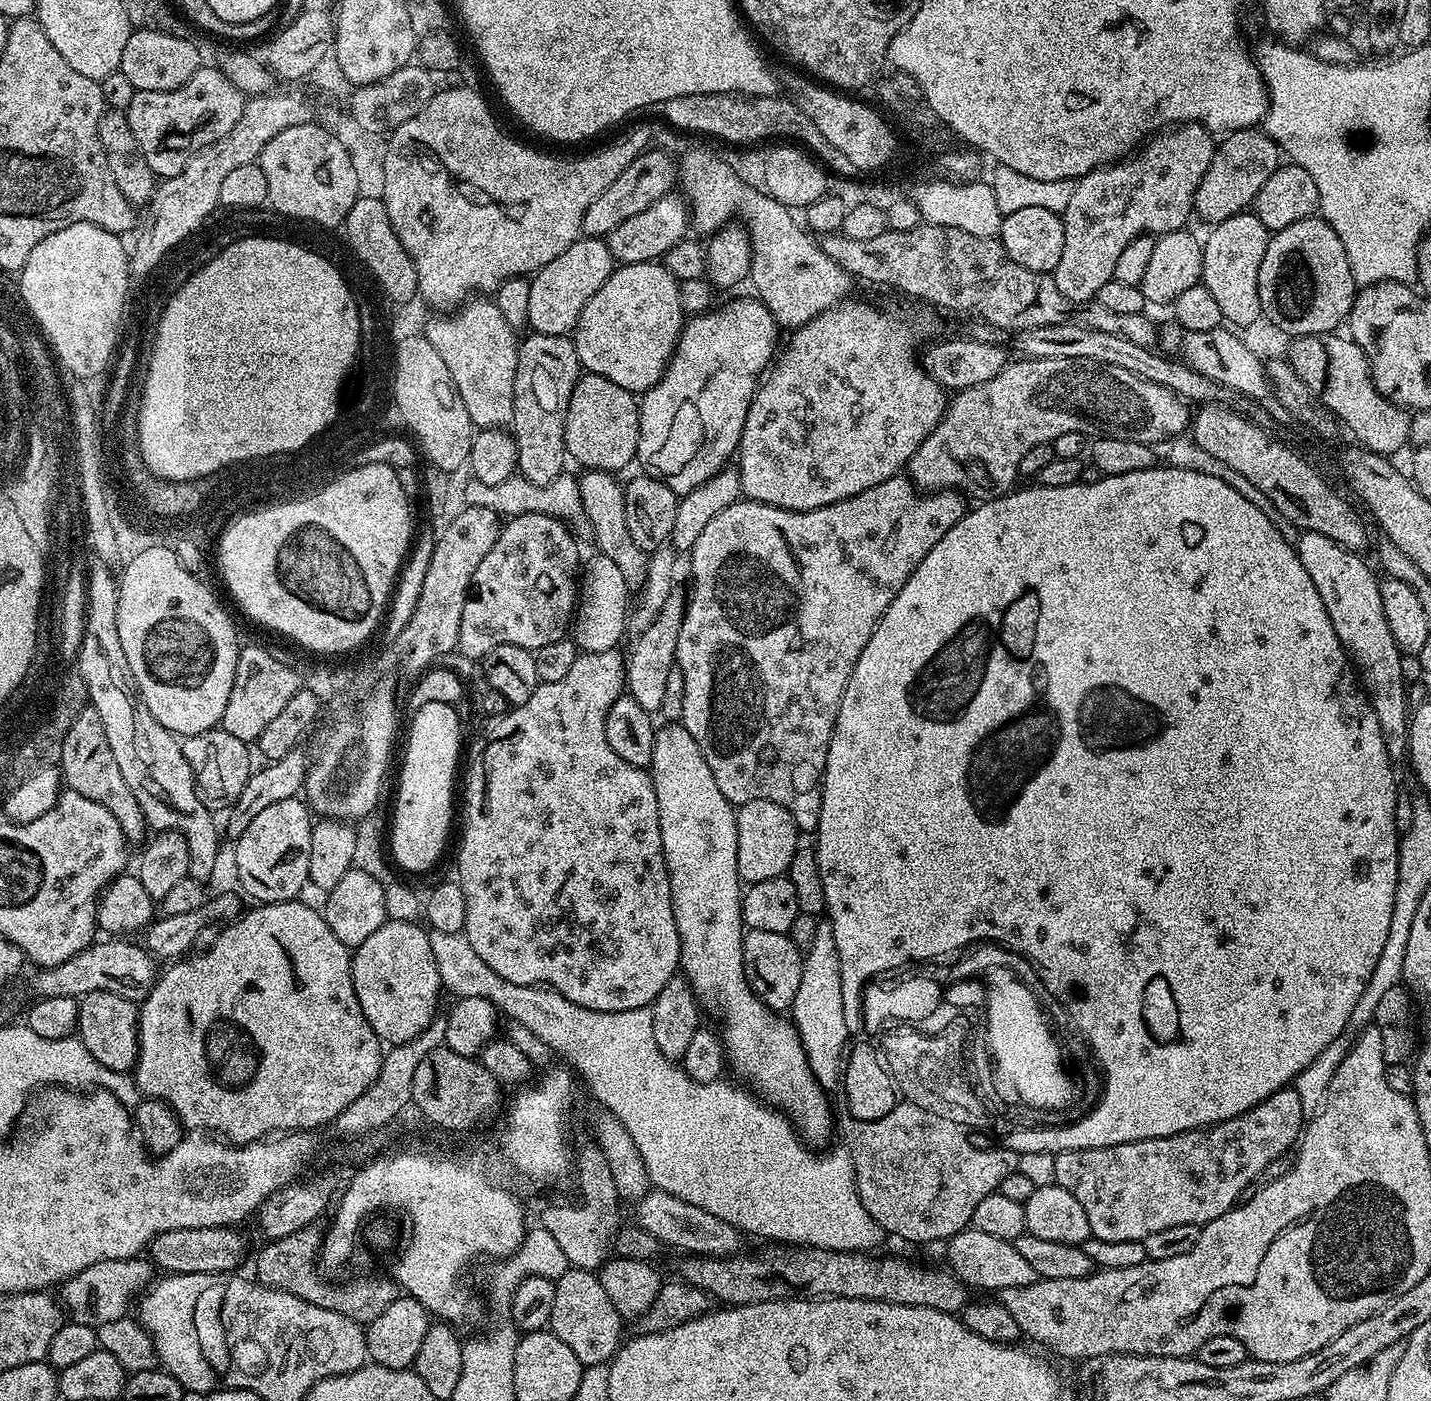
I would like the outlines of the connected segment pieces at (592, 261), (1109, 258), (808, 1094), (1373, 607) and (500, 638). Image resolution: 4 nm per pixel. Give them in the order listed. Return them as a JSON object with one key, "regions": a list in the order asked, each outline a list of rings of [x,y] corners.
{"regions":[[[[584,236],[566,246],[566,250],[562,250],[562,254],[554,258],[554,262],[546,262],[546,266],[539,268],[531,277],[528,328],[542,334],[569,335],[575,329],[586,302],[590,302],[594,294],[598,294],[613,271],[614,261],[607,239]]],[[[1181,122],[1155,133],[1131,158],[1096,168],[1093,172],[1079,177],[1072,185],[1070,202],[1062,213],[1062,258],[1058,258],[1054,273],[1056,285],[1058,290],[1062,290],[1064,298],[1073,300],[1076,304],[1083,304],[1084,301],[1095,298],[1098,290],[1102,290],[1102,286],[1112,280],[1114,265],[1122,255],[1122,250],[1126,250],[1126,246],[1130,246],[1136,236],[1181,231],[1187,225],[1184,223],[1190,218],[1193,219],[1196,191],[1206,170],[1210,170],[1210,162],[1217,147],[1213,133],[1204,125]]],[[[664,722],[656,729],[654,738],[654,748],[652,762],[650,765],[650,775],[654,794],[658,798],[658,818],[660,819],[660,829],[662,830],[662,846],[664,847],[664,861],[668,867],[668,877],[670,878],[670,890],[672,891],[672,909],[674,910],[674,922],[678,926],[678,938],[680,939],[680,966],[679,971],[682,973],[689,986],[692,987],[692,993],[696,996],[697,1001],[705,1009],[716,1012],[720,1019],[720,1028],[718,1035],[724,1046],[727,1067],[733,1072],[737,1081],[743,1082],[759,1099],[765,1104],[776,1109],[777,1112],[783,1112],[787,1119],[791,1120],[793,1128],[800,1134],[800,1139],[812,1146],[824,1146],[829,1143],[828,1135],[832,1132],[832,1108],[828,1105],[829,1093],[816,1081],[814,1074],[810,1070],[810,1062],[806,1062],[806,1050],[802,1050],[800,1036],[796,1032],[796,1025],[792,1023],[787,1015],[779,1012],[773,1012],[766,1007],[762,1001],[757,998],[744,977],[744,967],[742,966],[742,942],[744,941],[745,927],[744,919],[740,913],[740,901],[742,899],[742,881],[738,874],[738,826],[736,825],[736,808],[718,790],[718,782],[714,782],[714,774],[710,774],[710,766],[706,766],[706,758],[702,758],[702,750],[698,750],[698,742],[690,738],[690,730],[686,730],[683,723]]],[[[1301,531],[1300,541],[1294,547],[1302,566],[1306,566],[1306,574],[1310,574],[1310,582],[1314,582],[1318,590],[1318,598],[1322,598],[1322,606],[1326,606],[1326,614],[1330,614],[1330,626],[1334,626],[1334,634],[1338,634],[1340,645],[1352,661],[1374,714],[1378,714],[1378,730],[1382,730],[1386,754],[1393,765],[1403,765],[1408,759],[1410,715],[1408,684],[1404,680],[1406,660],[1394,642],[1394,634],[1390,634],[1380,580],[1372,573],[1371,566],[1363,560],[1365,557],[1361,553],[1338,546],[1334,538],[1326,538],[1326,534],[1321,532]]],[[[546,514],[513,516],[501,527],[494,546],[490,546],[490,554],[486,554],[486,558],[482,558],[482,562],[478,562],[478,570],[474,570],[474,578],[472,579],[472,587],[468,593],[468,601],[462,606],[462,618],[458,626],[459,655],[469,656],[470,659],[479,661],[490,650],[494,650],[494,646],[506,646],[509,644],[510,646],[522,646],[529,650],[535,650],[542,646],[547,646],[549,642],[558,642],[565,639],[566,633],[569,631],[570,625],[574,620],[574,613],[578,603],[578,573],[582,568],[580,548],[576,545],[575,538],[577,539],[570,531],[569,525],[565,524],[562,520],[555,520],[552,516],[547,516]]]]}

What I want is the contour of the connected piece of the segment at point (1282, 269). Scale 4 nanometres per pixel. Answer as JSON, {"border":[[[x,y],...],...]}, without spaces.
{"border":[[[1319,215],[1302,218],[1302,222],[1286,226],[1286,230],[1271,233],[1262,266],[1258,270],[1260,310],[1275,326],[1288,332],[1290,337],[1335,333],[1339,329],[1336,327],[1339,324],[1341,327],[1347,321],[1357,291],[1358,285],[1350,270],[1350,262],[1346,262],[1346,250],[1342,250],[1342,238],[1338,238],[1338,234],[1334,234],[1331,226]]]}

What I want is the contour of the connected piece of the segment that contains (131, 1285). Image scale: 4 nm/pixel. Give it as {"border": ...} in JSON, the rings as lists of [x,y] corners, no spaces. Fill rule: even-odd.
{"border":[[[143,1255],[94,1262],[94,1266],[86,1266],[86,1270],[64,1281],[58,1292],[63,1311],[72,1315],[69,1316],[71,1323],[95,1329],[106,1326],[106,1322],[118,1322],[118,1318],[133,1311],[134,1301],[153,1283],[152,1272],[151,1259]]]}

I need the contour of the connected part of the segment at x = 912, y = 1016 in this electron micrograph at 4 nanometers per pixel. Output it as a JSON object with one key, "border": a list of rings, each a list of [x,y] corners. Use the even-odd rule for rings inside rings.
{"border":[[[925,955],[907,956],[899,964],[868,972],[856,988],[856,1016],[862,1018],[862,1029],[869,1037],[878,1030],[898,1030],[898,1026],[914,1026],[929,1031],[928,1009],[935,1002],[935,994],[928,987],[929,958]]]}

